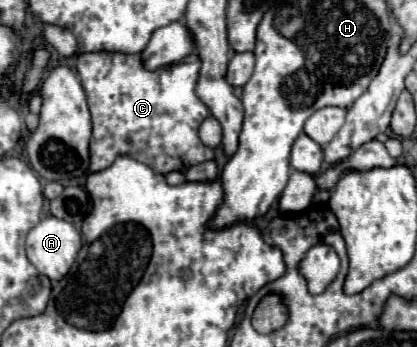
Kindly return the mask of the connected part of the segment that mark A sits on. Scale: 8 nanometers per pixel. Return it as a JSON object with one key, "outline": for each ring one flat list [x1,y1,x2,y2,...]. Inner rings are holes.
{"outline":[[44,217,26,239,26,253,32,265,50,279,62,279,78,257,82,237,76,227,56,217]]}

